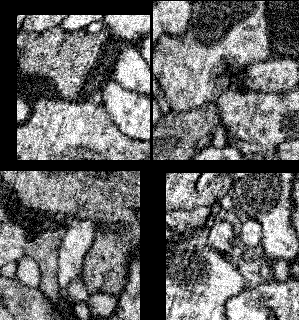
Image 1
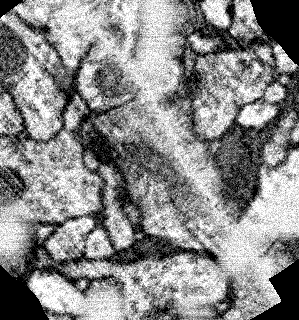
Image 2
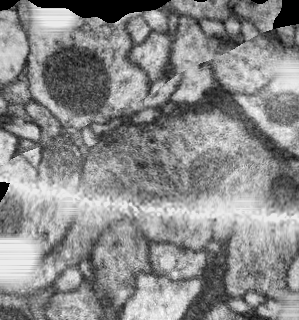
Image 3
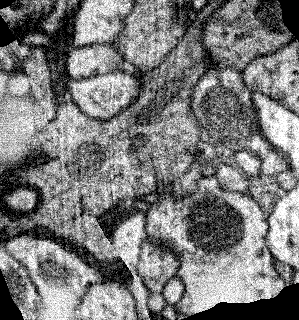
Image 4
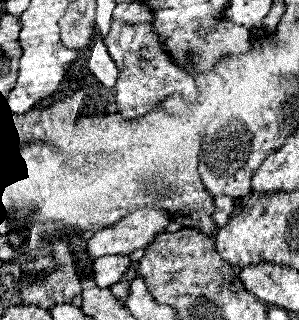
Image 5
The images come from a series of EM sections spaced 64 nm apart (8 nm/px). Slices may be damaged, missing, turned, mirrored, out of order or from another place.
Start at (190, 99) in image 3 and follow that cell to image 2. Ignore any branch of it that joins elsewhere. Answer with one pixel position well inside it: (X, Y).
(256, 115)

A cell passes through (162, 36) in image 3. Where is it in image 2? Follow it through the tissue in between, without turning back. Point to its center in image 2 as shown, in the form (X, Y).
(224, 82)

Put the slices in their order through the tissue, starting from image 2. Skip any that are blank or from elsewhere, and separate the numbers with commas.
2, 5, 1, 4, 3

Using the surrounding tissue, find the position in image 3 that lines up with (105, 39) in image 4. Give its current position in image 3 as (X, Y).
(165, 280)

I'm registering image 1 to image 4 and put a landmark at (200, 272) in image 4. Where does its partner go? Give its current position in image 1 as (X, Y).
(130, 304)

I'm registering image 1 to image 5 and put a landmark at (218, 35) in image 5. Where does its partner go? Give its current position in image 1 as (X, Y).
(208, 287)

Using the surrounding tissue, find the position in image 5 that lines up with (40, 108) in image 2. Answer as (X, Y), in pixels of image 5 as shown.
(243, 237)

